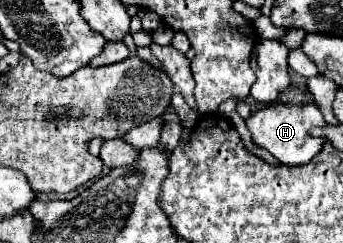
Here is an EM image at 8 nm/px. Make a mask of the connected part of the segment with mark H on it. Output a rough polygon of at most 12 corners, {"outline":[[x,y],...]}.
{"outline":[[269,106],[245,122],[253,142],[285,166],[325,144],[317,106]]}

